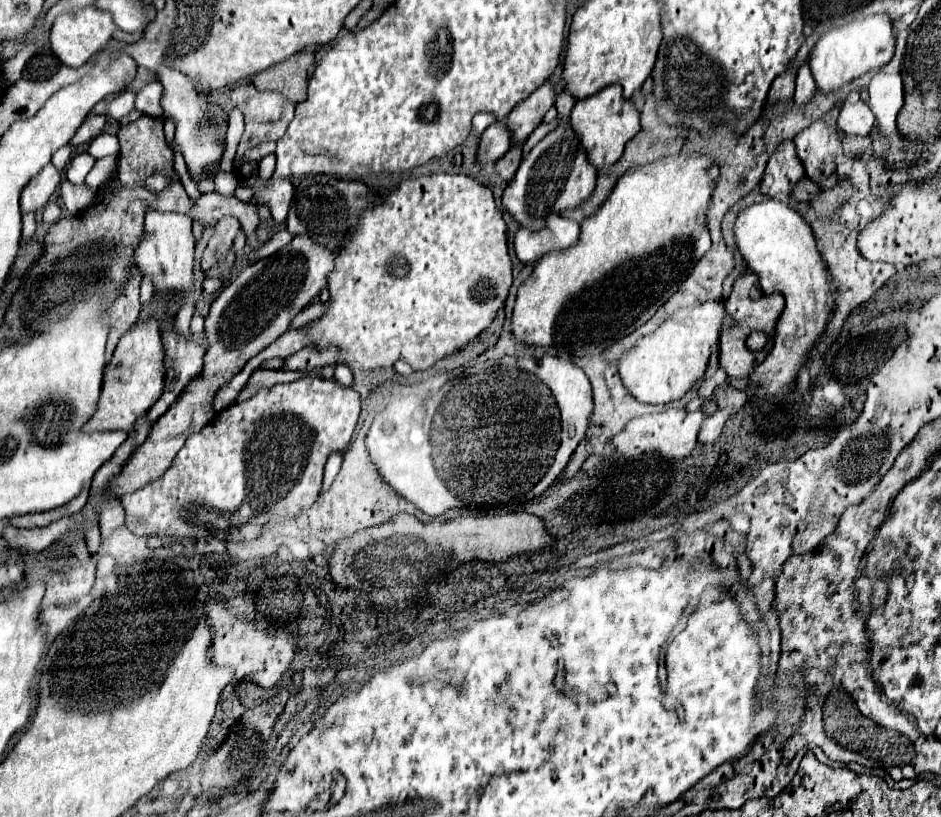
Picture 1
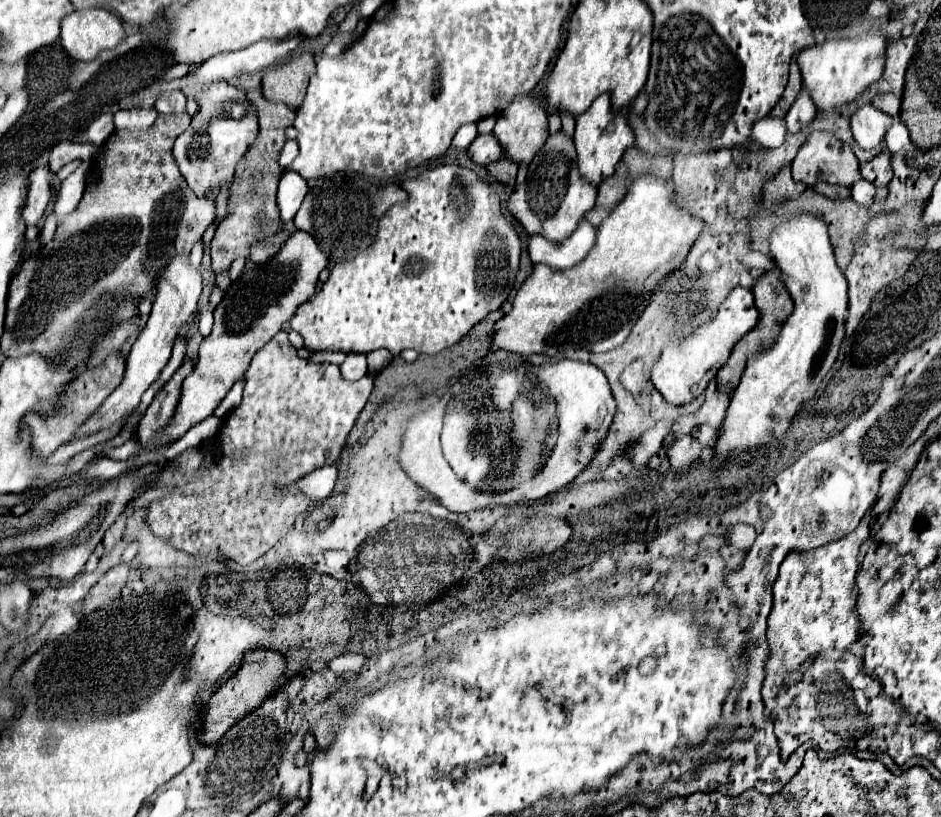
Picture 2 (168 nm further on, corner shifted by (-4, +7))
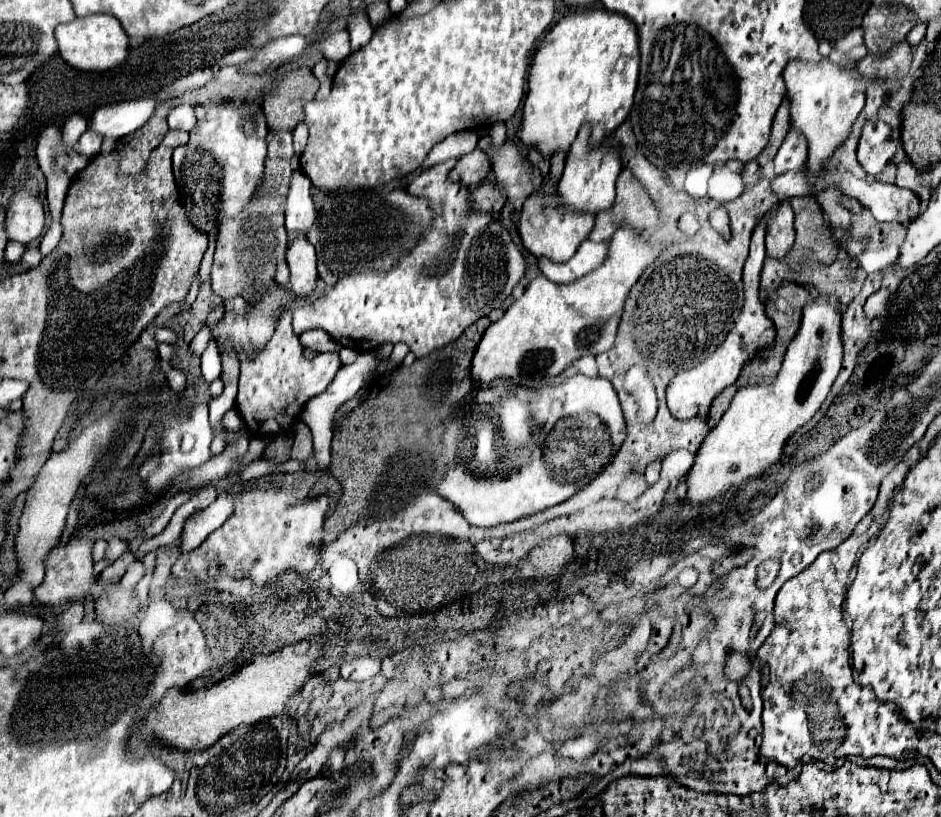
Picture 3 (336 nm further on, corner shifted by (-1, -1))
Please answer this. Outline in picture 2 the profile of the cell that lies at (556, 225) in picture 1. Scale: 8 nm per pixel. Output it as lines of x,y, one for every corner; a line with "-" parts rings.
586,219
580,221
578,229
562,243
550,243
542,235
532,235
528,253
534,263
544,263
552,269
568,269
580,263
596,243
596,227

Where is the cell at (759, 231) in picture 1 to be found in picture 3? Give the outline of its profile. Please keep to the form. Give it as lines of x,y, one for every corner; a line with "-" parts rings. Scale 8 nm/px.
815,293
803,307
799,331
785,351
775,381
741,387
721,421
705,437
687,475
687,499
691,503
717,499
773,465
781,457
785,441
805,425
825,401
839,375
841,361
841,301
833,293

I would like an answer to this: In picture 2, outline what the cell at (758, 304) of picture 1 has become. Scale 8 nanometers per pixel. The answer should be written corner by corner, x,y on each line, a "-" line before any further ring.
774,267
772,271
766,271
766,273
756,281
756,285
754,285
752,291
754,291
754,297
756,297
756,307
758,307
758,311
760,311
760,321
758,321
758,325
756,325
746,337
742,337
742,339
736,343
736,347
734,347
728,363
718,371
716,385
718,385
718,391
720,391
720,393
730,393
730,391
734,391
734,389
738,387
746,361
748,361
752,355
758,355
758,353
762,353
762,351
768,351
768,349
776,343
776,339
778,339
778,335
780,335
780,329
782,329
782,323
788,319
788,315
790,315
792,309
794,309
794,301
792,301
790,293
786,291
786,285
782,283
782,273
778,271
778,267

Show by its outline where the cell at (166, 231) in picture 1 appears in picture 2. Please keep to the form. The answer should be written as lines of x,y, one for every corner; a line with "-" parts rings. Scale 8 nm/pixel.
174,257
160,277
158,293
156,293
156,301
154,301
150,319
130,349
130,355
126,359
126,373
124,373
120,387
102,403
102,407
98,407
98,415
94,415
94,419
90,419
90,423
86,423
86,427
78,427
78,435
74,439
70,439
70,443
80,441
82,437
88,437
102,429
110,429
122,417
130,415
138,407
144,391
160,377
160,371
168,363
168,359
172,355
172,345
174,345
180,329
196,313
196,303
198,303
200,291
202,291
200,271
190,267
188,257

